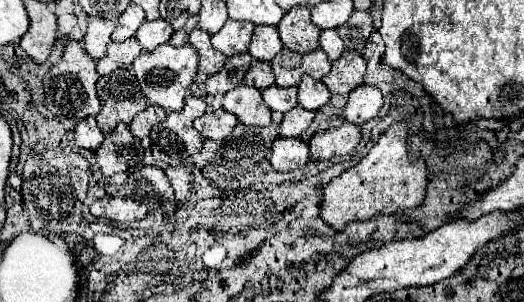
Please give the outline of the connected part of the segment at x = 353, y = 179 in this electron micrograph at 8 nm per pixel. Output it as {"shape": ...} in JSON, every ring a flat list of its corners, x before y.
{"shape":[[410,121,392,123,370,149,370,153,352,169,340,173,324,187,322,219,334,229,344,229,352,221,364,221,378,213,394,213,422,205,428,187,428,169,422,159,412,163,408,155]]}

